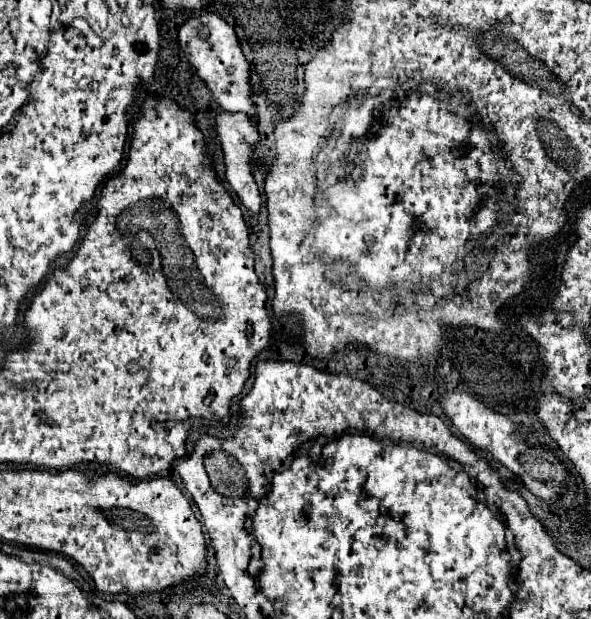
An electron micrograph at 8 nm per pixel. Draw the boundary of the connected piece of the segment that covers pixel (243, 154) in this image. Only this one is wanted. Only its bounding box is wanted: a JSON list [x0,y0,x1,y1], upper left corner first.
[217,110,261,214]

